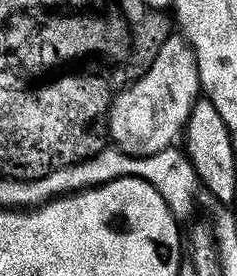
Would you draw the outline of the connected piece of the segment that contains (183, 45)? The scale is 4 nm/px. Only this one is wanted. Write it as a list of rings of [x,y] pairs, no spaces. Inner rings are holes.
[[[170,36],[159,48],[155,60],[145,69],[140,78],[129,83],[123,90],[118,90],[113,96],[107,111],[107,138],[117,149],[128,154],[143,154],[157,156],[160,150],[165,150],[173,141],[182,137],[185,121],[193,103],[198,101],[201,81],[197,75],[197,57],[181,36]]]

